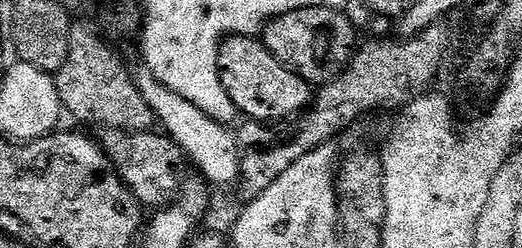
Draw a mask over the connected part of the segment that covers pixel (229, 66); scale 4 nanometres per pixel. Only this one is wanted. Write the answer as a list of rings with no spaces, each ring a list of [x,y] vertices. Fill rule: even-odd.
[[[230,36],[219,45],[217,80],[234,106],[254,123],[273,124],[275,120],[292,119],[302,113],[313,100],[310,84],[277,62],[260,39]]]

